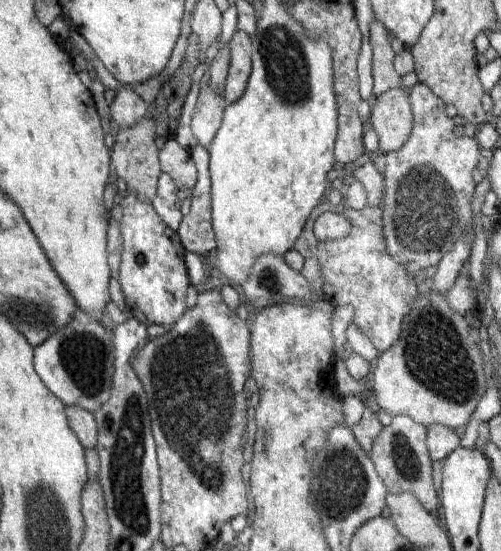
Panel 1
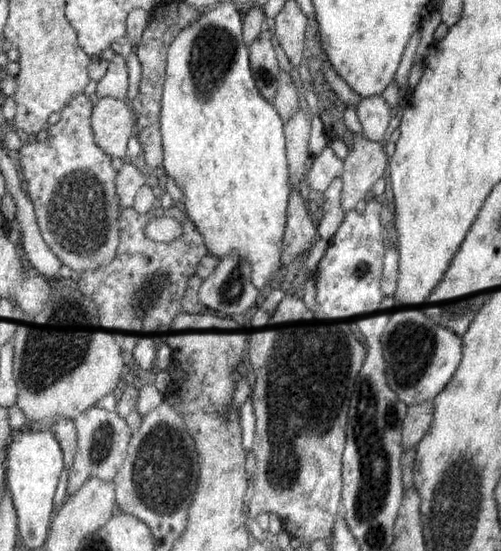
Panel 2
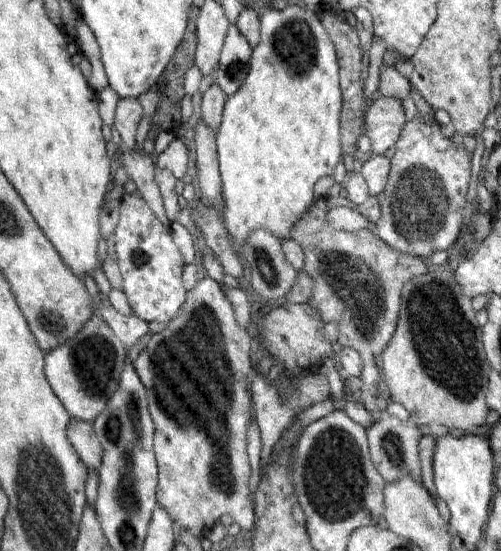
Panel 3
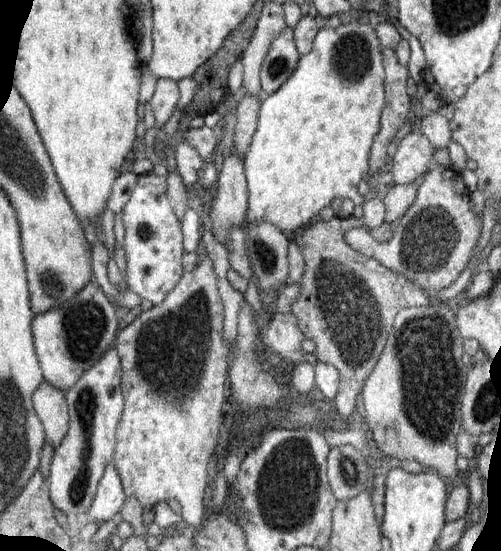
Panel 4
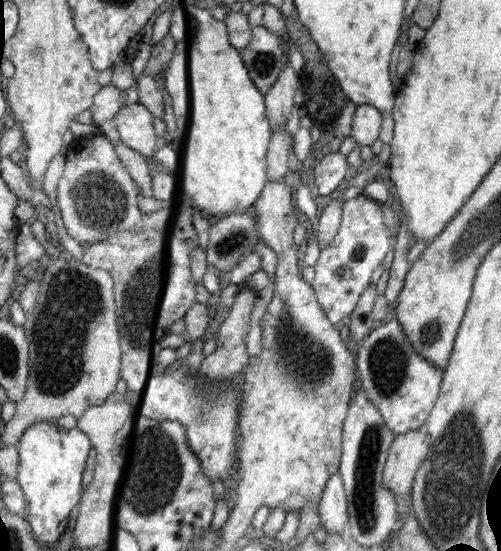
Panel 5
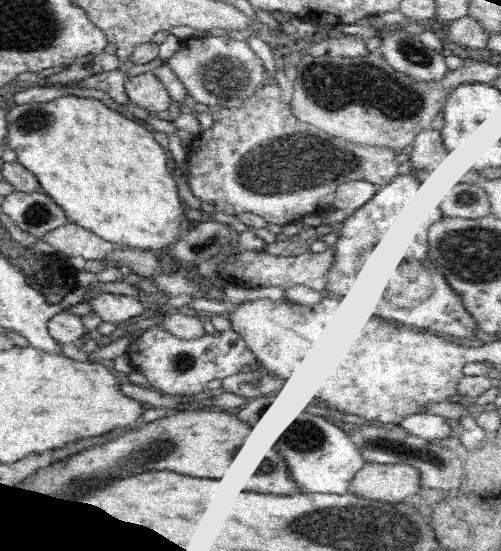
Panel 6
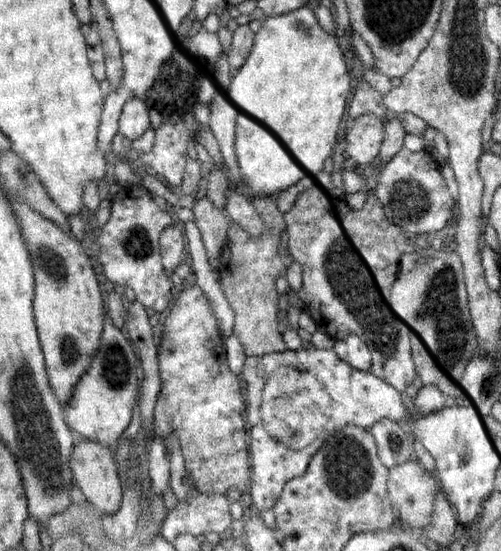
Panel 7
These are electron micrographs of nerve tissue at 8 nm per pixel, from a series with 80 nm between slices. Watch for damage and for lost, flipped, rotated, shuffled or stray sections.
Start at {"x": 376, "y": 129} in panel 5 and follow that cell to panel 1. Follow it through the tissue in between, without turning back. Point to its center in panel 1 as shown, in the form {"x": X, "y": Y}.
{"x": 128, "y": 109}

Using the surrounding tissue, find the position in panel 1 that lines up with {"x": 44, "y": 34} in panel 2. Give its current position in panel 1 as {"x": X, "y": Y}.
{"x": 456, "y": 29}

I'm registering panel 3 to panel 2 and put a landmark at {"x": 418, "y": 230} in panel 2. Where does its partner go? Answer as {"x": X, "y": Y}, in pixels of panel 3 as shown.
{"x": 83, "y": 222}

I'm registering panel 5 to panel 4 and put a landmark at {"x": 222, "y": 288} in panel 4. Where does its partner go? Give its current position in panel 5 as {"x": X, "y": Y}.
{"x": 266, "y": 293}

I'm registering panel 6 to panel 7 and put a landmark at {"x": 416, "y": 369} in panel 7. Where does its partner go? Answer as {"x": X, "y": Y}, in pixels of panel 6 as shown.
{"x": 390, "y": 143}

